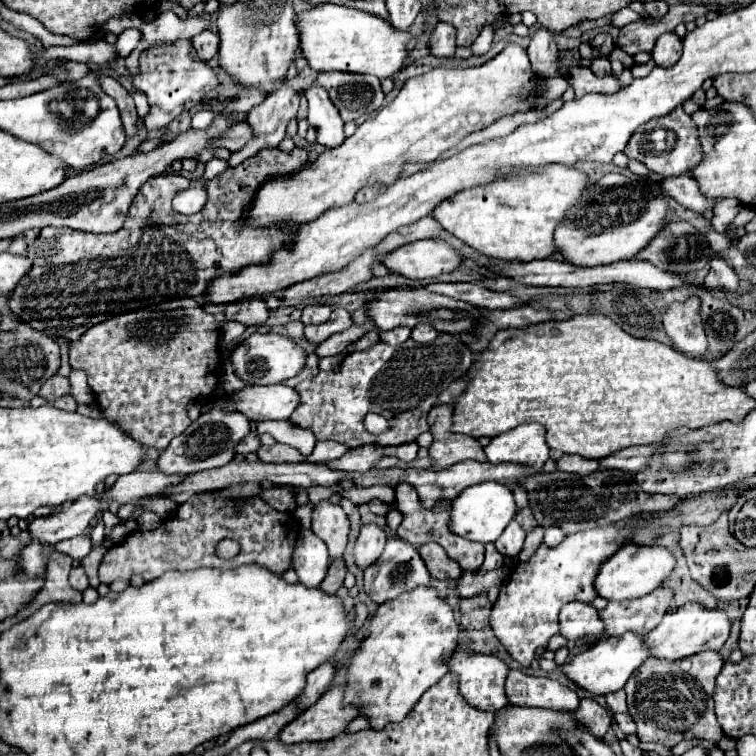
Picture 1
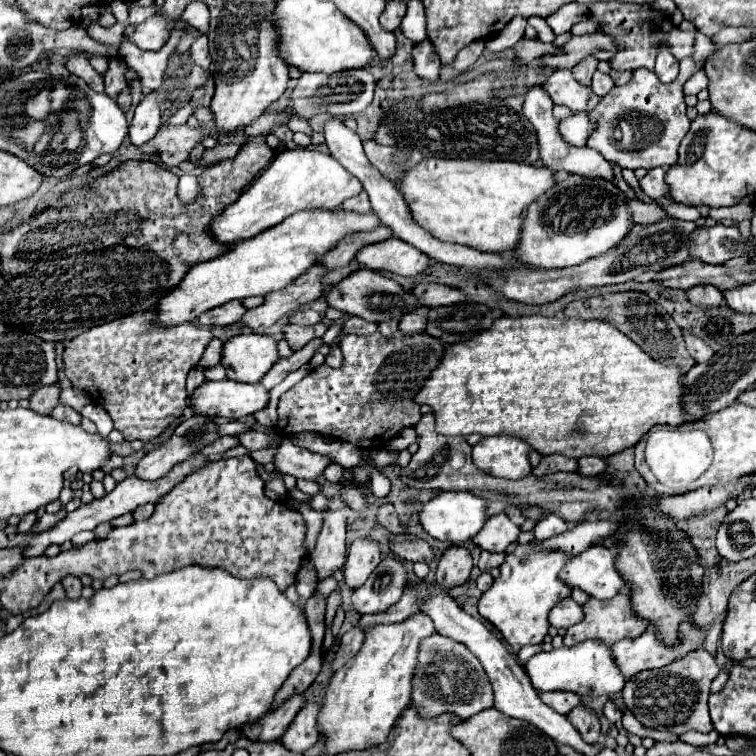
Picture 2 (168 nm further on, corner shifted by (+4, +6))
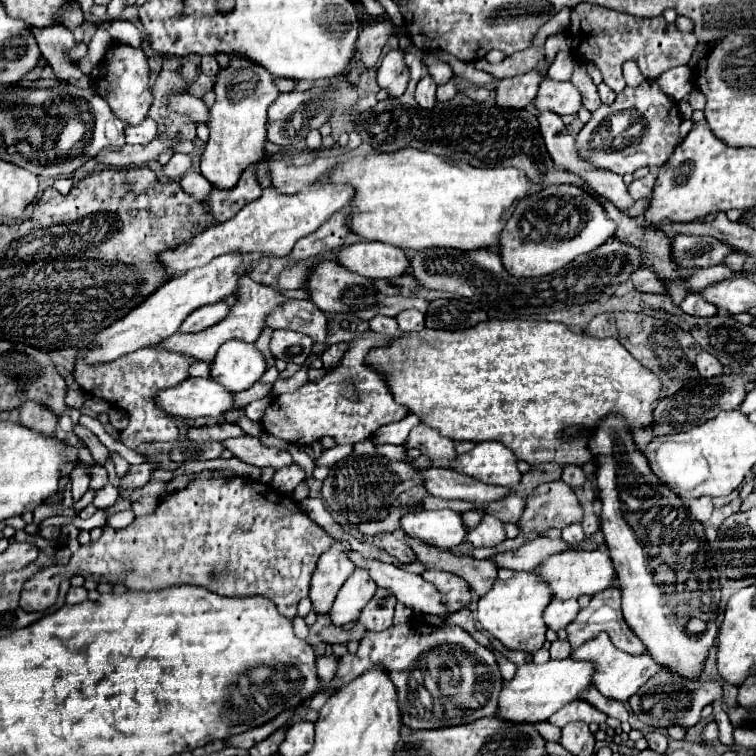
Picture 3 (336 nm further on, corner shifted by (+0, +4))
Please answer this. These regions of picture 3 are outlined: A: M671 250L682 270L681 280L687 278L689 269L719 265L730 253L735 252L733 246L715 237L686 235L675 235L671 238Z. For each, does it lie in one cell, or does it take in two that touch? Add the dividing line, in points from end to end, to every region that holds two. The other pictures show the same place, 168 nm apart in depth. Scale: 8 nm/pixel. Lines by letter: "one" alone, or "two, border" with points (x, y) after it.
A: one

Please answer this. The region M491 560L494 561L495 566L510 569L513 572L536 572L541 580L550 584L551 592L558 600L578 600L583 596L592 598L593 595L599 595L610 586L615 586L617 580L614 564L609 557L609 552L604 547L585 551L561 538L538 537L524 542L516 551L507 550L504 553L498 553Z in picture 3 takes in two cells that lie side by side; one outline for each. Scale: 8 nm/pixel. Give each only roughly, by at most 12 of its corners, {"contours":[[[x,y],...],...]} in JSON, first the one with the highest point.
{"contours":[[[542,536],[498,553],[495,566],[535,572],[547,557],[574,546]],[[573,547],[535,572],[558,600],[616,585],[609,552]]]}

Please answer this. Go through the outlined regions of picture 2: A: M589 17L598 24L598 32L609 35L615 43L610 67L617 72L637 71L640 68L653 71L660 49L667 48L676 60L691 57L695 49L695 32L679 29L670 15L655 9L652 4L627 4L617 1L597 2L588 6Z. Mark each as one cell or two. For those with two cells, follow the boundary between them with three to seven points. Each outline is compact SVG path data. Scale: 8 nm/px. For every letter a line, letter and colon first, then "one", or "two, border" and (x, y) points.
A: one

